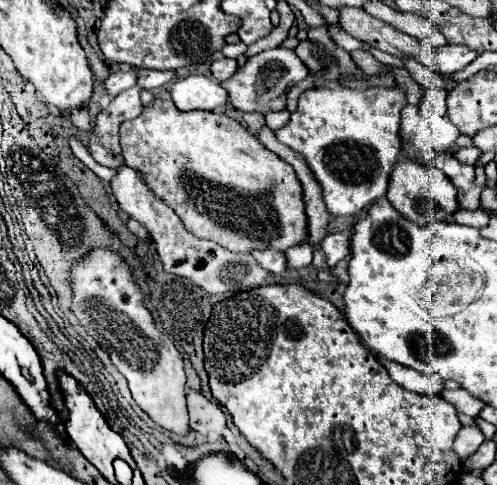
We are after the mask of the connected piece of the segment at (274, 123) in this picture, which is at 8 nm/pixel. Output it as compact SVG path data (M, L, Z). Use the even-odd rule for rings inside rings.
M284 108L284 110L274 110L274 112L268 112L266 114L266 124L274 130L274 128L282 128L286 122L288 122L288 116L290 112Z

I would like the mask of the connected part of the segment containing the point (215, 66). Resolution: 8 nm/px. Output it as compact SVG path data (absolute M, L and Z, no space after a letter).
M218 58L212 62L212 76L218 82L228 80L234 72L236 72L236 60L232 60L232 58Z

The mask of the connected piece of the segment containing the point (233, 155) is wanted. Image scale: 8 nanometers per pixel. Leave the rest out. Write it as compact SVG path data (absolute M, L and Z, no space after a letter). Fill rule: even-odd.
M154 100L150 106L144 106L140 116L136 116L134 120L126 120L120 124L120 146L122 146L122 156L124 162L128 166L138 168L144 178L146 184L150 184L152 192L156 192L156 196L160 196L166 204L172 206L172 210L180 216L180 220L184 222L184 226L198 238L204 240L212 240L232 252L250 252L254 248L276 248L286 252L288 248L300 244L308 232L308 222L306 222L306 214L304 214L304 202L302 202L302 186L300 180L294 174L294 168L290 164L286 164L284 160L280 160L274 152L266 150L258 138L254 134L248 132L248 128L244 128L240 122L236 122L234 118L226 116L226 114L216 114L216 112L208 112L208 110L190 110L190 112L182 112L176 108L176 104L172 100Z

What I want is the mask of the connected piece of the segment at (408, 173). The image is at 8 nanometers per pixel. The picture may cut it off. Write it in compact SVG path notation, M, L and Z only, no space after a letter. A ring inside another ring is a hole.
M412 160L396 162L386 198L392 202L392 206L404 218L408 218L420 226L426 226L434 220L446 220L460 208L456 188L448 180L448 176L444 172L440 172L438 168L432 168L432 166L426 166L420 162L412 162Z

